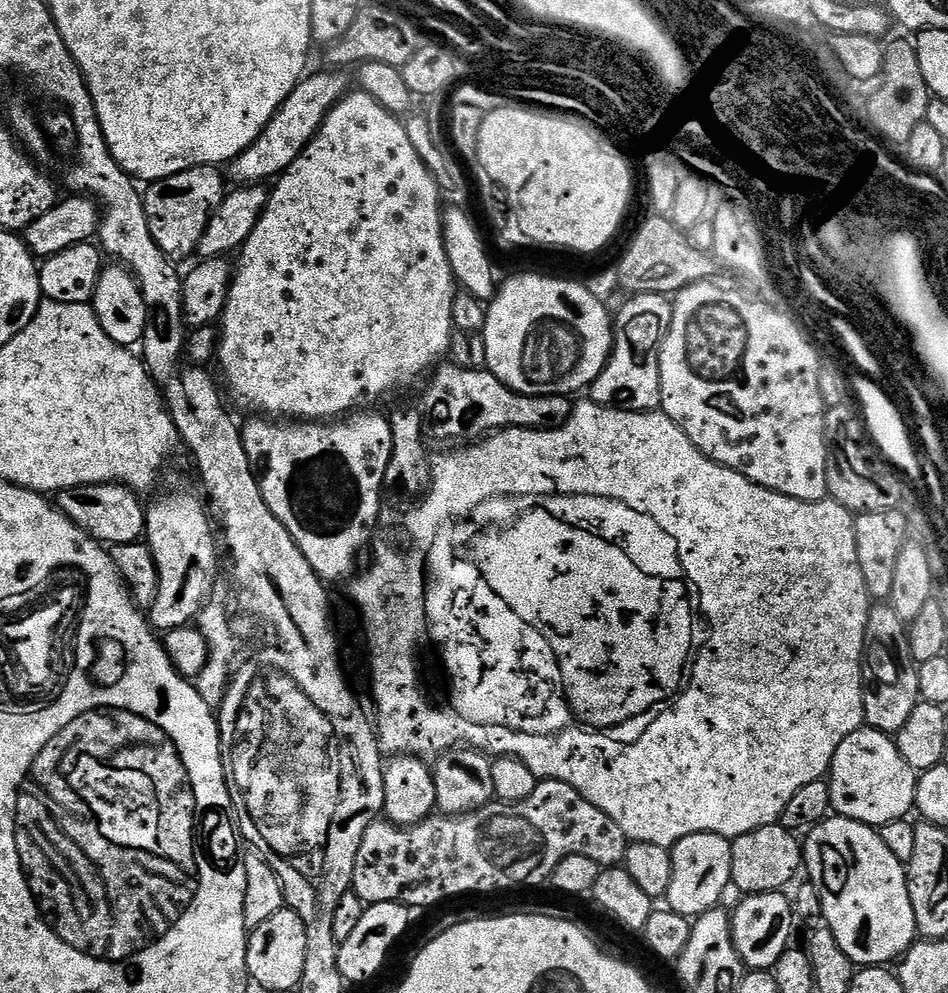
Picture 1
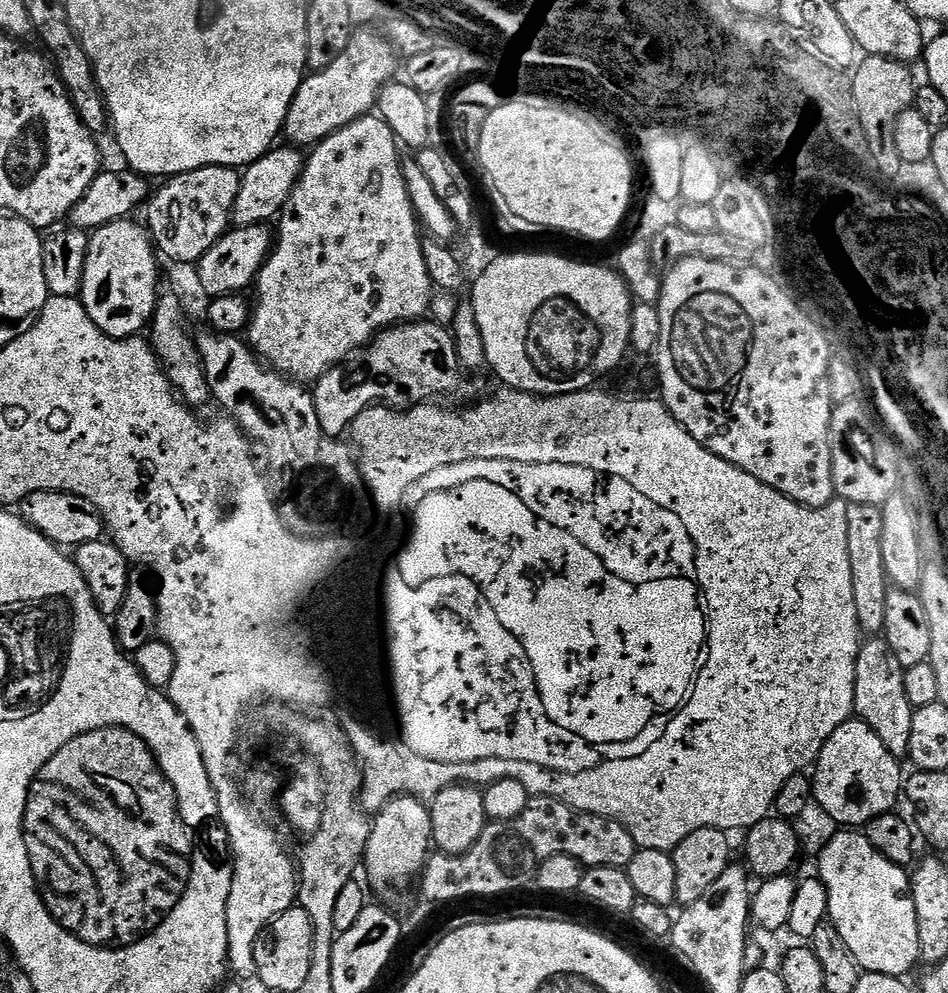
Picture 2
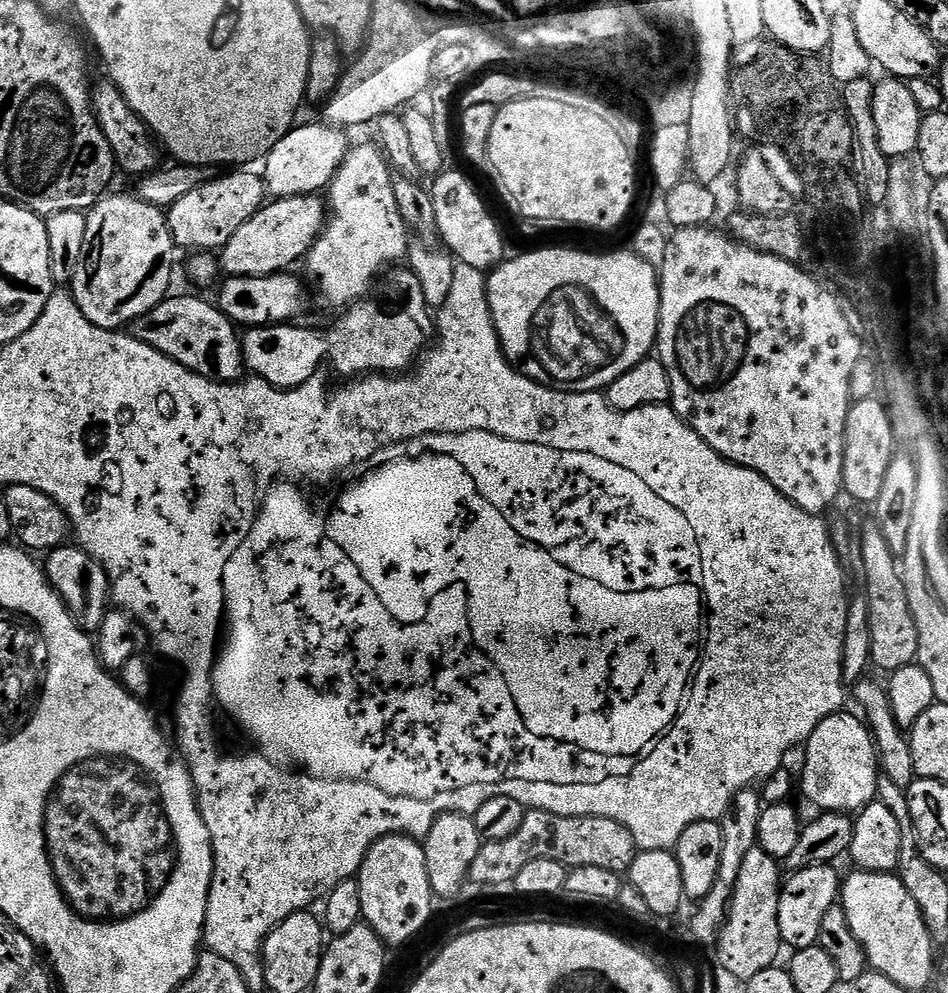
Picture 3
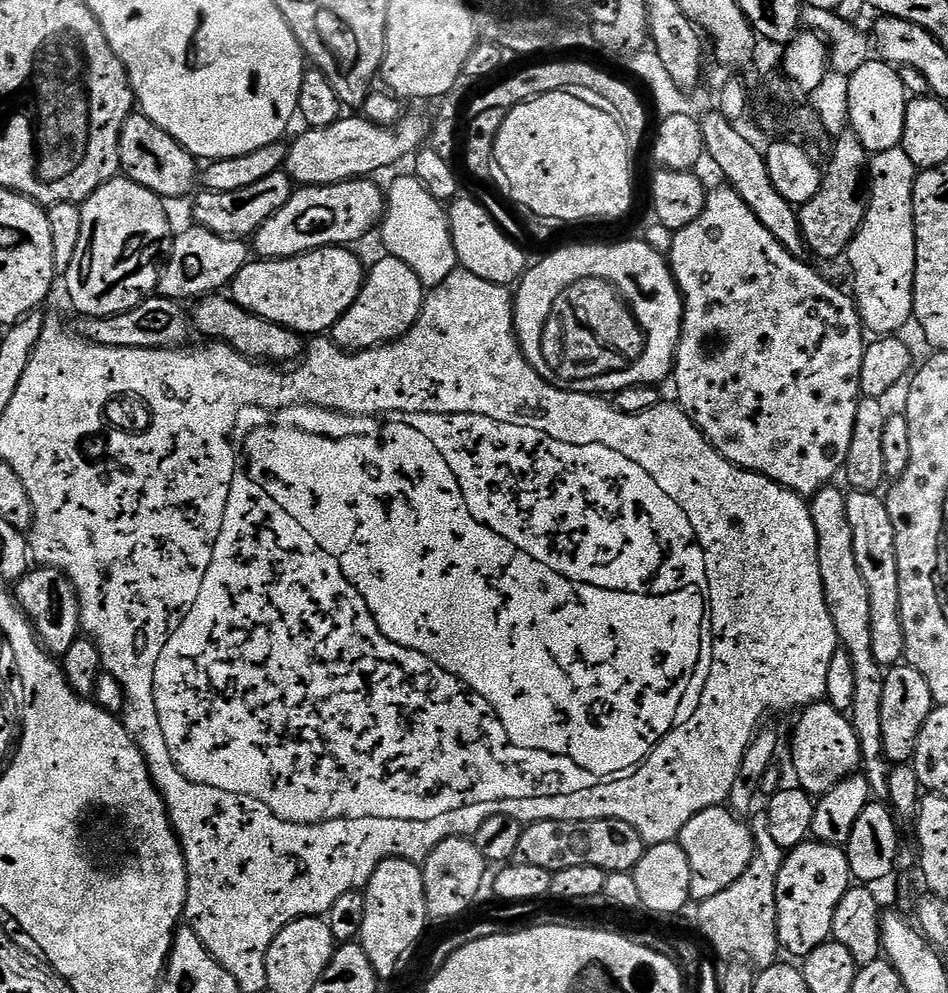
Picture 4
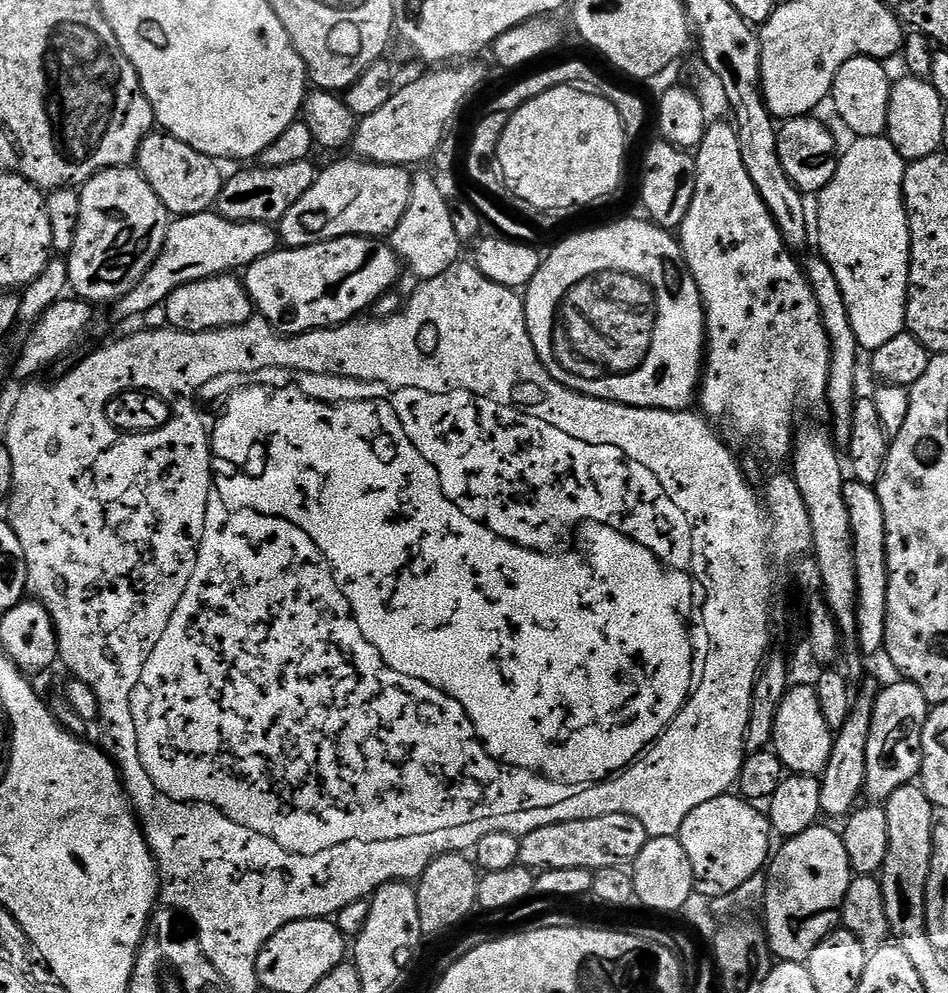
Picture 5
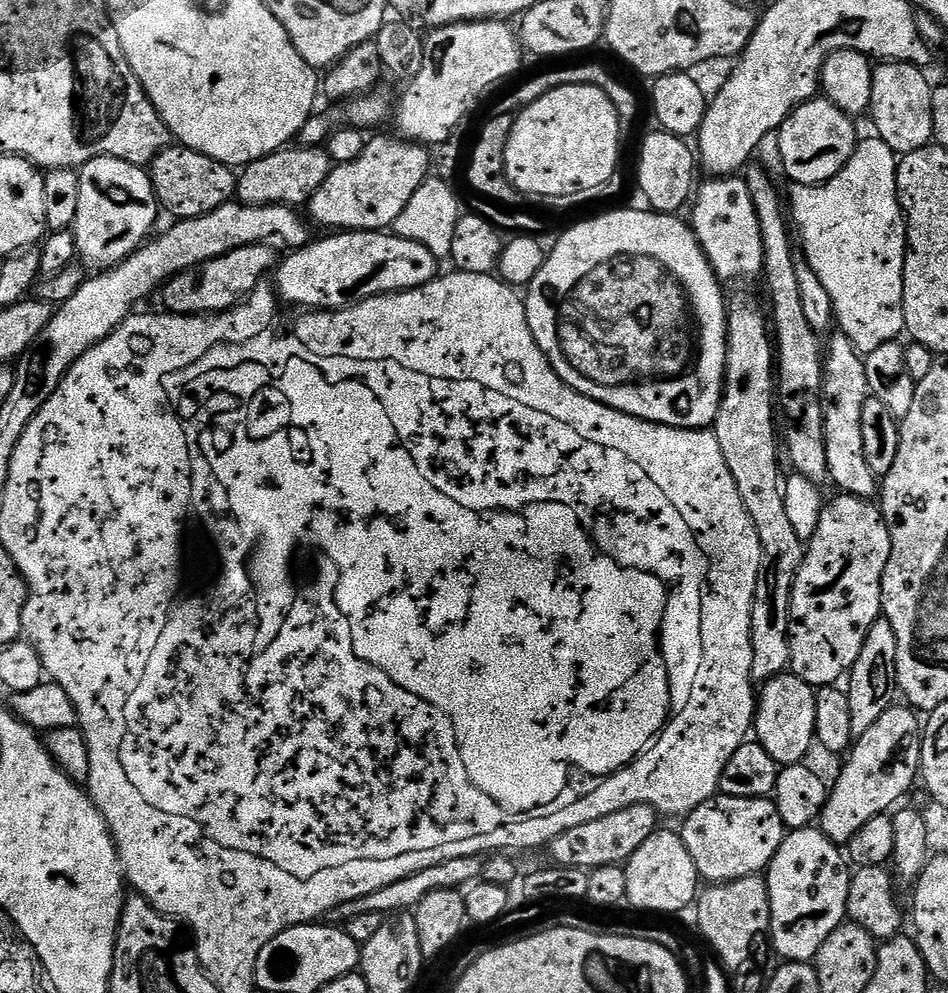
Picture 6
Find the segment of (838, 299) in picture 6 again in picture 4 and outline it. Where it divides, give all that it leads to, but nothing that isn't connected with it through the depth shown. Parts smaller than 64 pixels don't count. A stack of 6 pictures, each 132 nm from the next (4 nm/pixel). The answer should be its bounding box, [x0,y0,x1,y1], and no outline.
[846,148,917,337]

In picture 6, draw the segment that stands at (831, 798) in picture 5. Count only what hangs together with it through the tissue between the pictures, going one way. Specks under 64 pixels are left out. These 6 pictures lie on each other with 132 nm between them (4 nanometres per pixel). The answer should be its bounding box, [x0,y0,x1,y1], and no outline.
[846,619,898,737]

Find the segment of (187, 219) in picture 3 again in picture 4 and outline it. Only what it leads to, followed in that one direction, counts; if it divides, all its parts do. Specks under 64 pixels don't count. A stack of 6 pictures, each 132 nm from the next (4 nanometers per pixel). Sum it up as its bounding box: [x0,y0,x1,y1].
[192,170,294,238]

